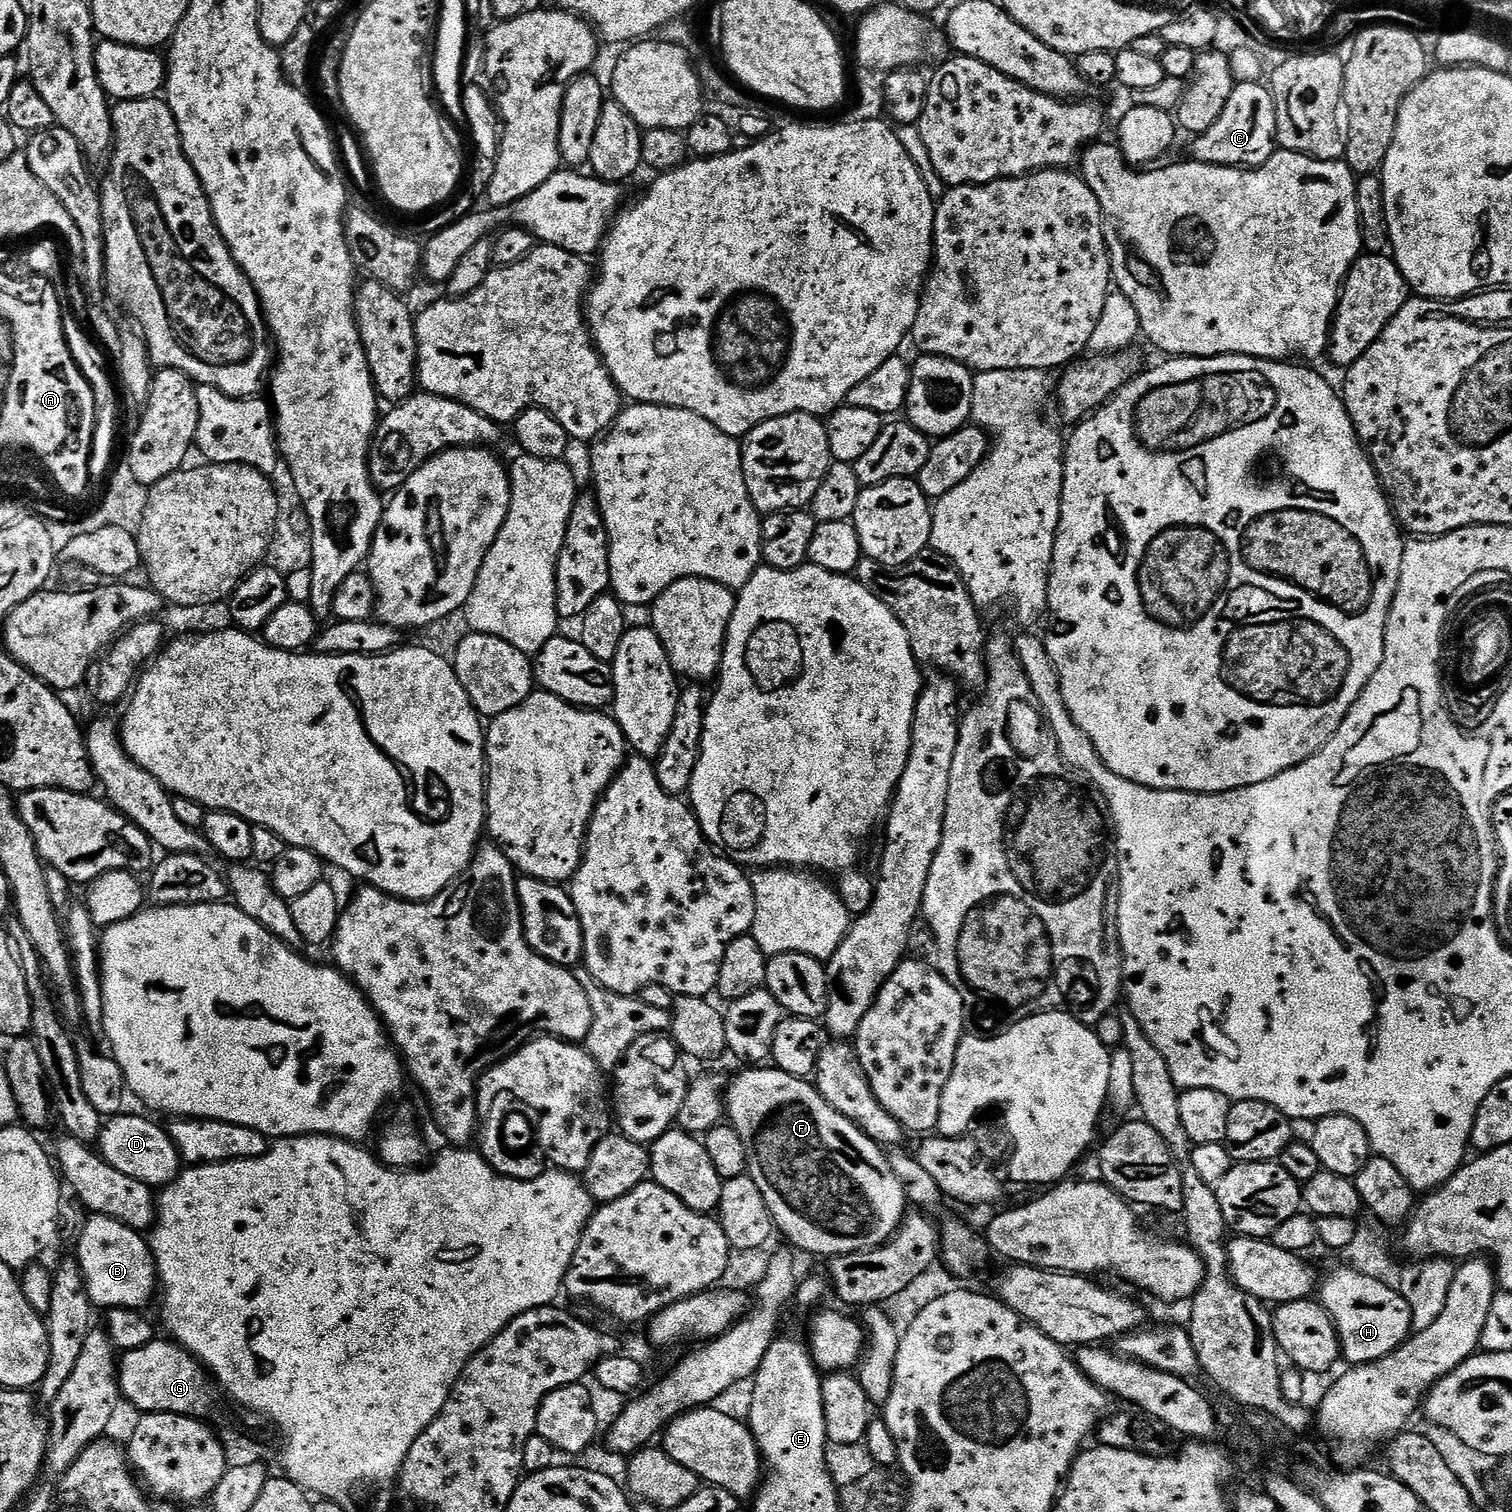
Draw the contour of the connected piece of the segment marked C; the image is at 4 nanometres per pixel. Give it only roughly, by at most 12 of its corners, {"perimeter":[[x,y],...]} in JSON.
{"perimeter":[[1237,83],[1193,140],[1201,164],[1261,168],[1278,151],[1271,87]]}

